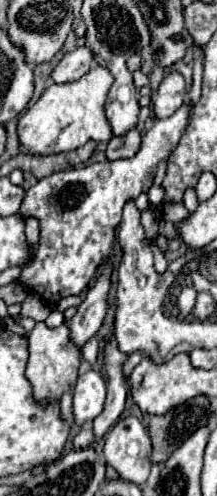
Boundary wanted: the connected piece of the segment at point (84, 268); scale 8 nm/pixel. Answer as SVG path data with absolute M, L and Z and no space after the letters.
M187 100L173 116L169 116L165 120L155 120L153 126L145 132L139 152L131 160L115 160L115 162L103 162L103 164L89 164L85 168L69 168L69 170L53 172L51 176L45 176L43 180L33 184L25 192L23 204L17 214L23 220L27 220L29 216L39 220L39 242L37 242L37 248L29 248L29 258L21 266L19 282L23 282L37 296L41 296L41 300L47 306L57 304L61 298L81 294L87 288L87 284L91 282L91 278L95 276L99 264L111 252L109 248L113 246L115 230L121 222L121 212L123 212L125 202L129 198L137 198L143 190L147 190L147 186L153 184L157 164L161 162L161 158L171 154L177 140L183 136L187 124L189 124L191 110L193 110L193 104Z

